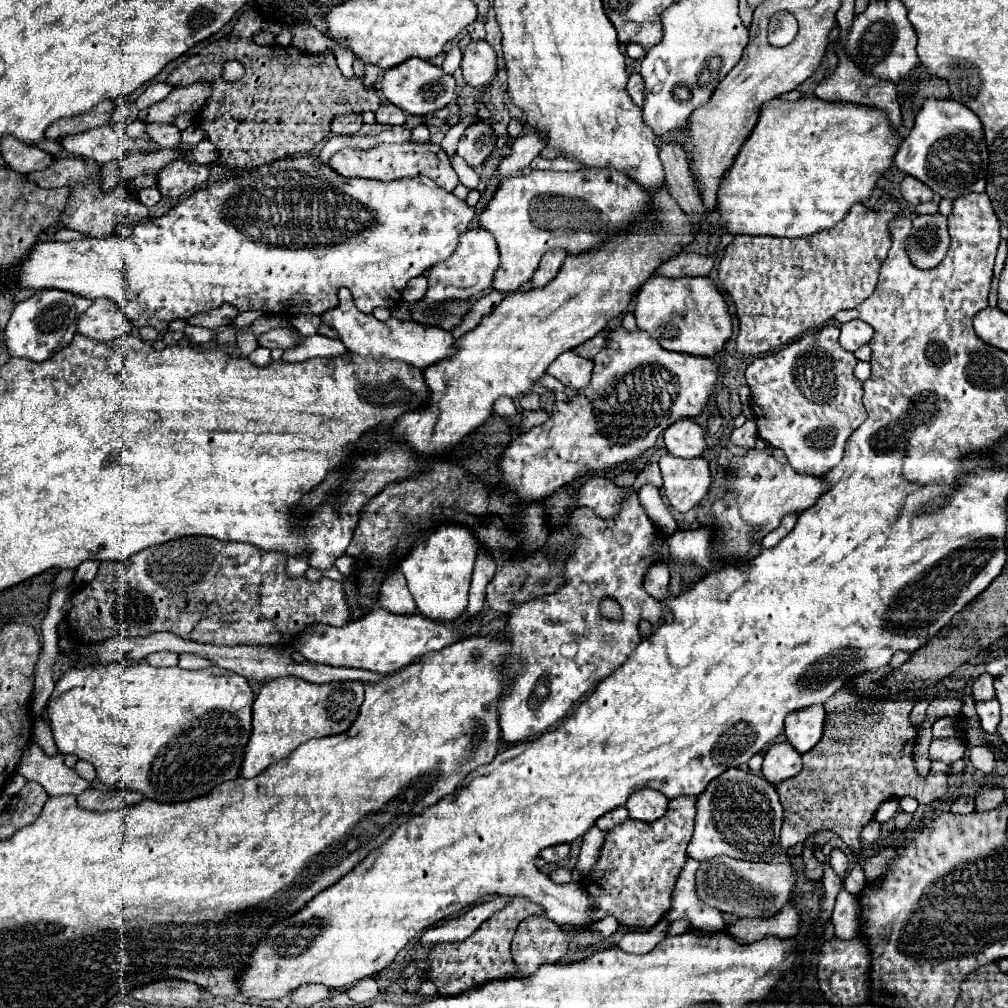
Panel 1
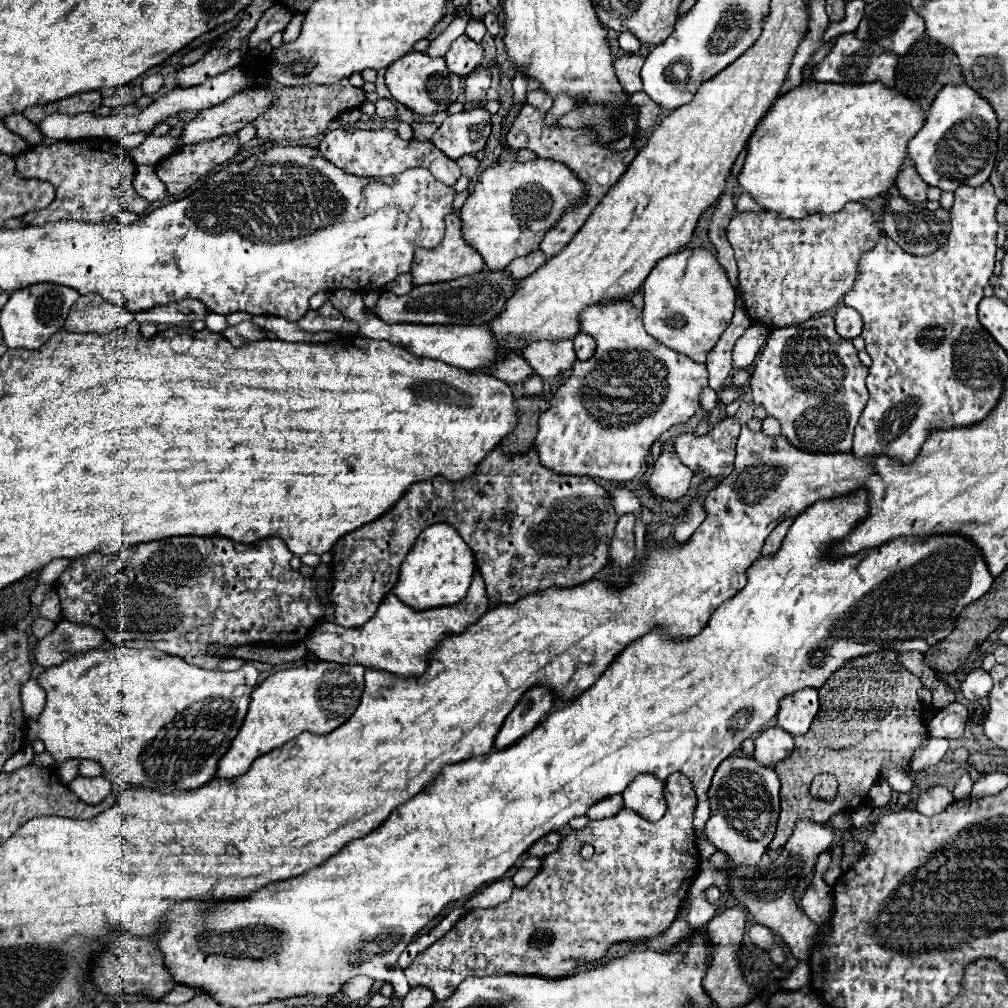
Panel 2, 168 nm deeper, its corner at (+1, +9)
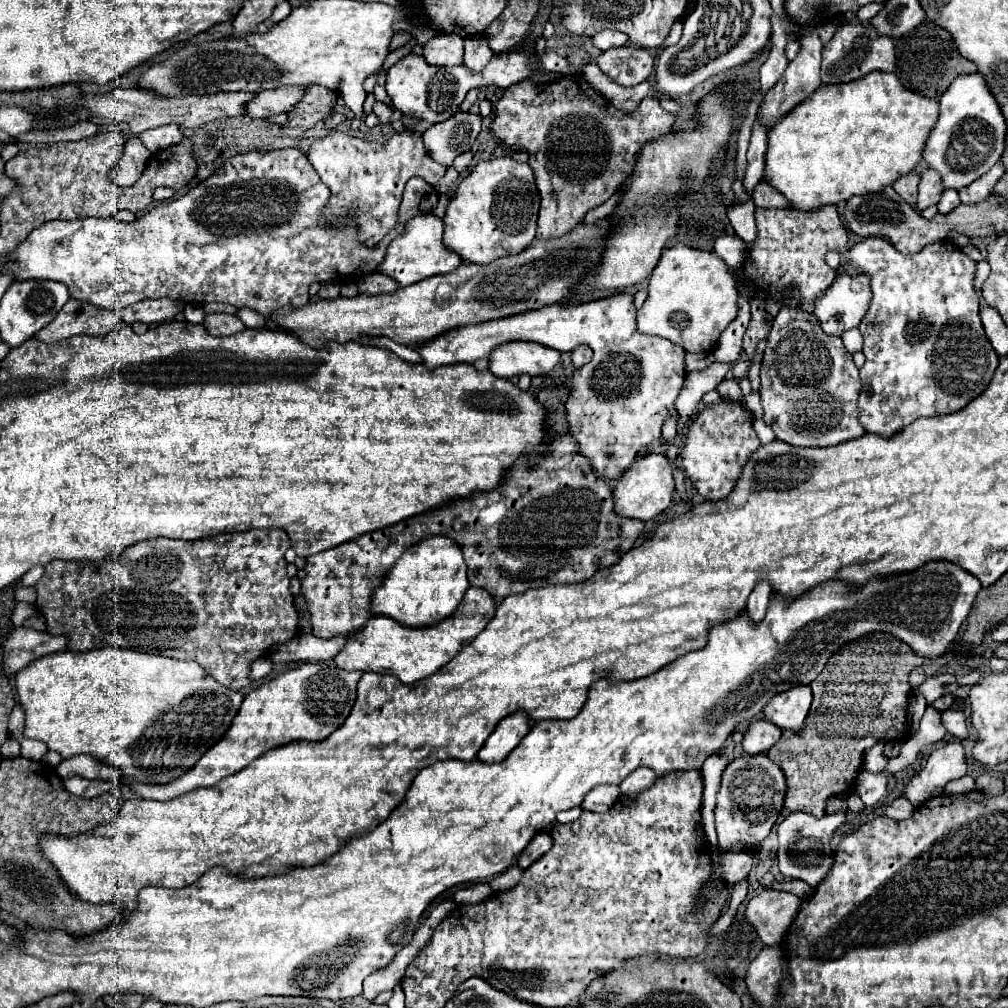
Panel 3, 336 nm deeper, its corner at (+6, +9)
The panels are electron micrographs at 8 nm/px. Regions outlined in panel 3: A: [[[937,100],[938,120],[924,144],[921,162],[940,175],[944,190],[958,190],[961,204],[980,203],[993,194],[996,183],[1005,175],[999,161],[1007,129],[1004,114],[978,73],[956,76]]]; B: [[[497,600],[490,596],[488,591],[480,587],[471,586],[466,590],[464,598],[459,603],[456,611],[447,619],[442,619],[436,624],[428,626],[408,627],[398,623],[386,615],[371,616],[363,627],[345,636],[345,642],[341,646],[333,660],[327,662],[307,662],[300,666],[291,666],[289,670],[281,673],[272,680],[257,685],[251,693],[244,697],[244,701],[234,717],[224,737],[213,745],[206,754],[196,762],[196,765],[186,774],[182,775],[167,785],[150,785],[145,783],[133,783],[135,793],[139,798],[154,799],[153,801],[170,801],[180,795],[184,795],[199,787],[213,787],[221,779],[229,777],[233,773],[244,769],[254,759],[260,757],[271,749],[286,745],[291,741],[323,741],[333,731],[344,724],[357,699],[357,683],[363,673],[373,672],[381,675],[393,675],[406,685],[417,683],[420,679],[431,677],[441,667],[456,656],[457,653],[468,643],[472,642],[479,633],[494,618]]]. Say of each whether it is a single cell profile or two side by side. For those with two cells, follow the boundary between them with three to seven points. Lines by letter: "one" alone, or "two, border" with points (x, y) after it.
A: two, border (998, 159), (986, 172), (958, 190)
B: two, border (331, 661), (339, 668), (363, 672)

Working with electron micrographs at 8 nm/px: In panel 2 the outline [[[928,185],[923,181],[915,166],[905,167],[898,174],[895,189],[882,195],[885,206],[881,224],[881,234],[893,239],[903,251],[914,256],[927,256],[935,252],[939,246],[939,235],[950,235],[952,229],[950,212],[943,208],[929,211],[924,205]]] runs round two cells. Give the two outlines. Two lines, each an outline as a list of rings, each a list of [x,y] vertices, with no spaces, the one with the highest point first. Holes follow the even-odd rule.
[[[915,166],[900,170],[895,184],[900,196],[912,203],[922,204],[926,201],[927,188],[927,183],[923,181]]]
[[[892,189],[882,197],[885,198],[885,206],[881,211],[881,215],[883,215],[881,234],[889,236],[903,251],[910,253],[910,255],[930,255],[937,250],[940,244],[939,235],[950,235],[952,226],[950,212],[947,212],[947,210],[939,208],[937,211],[929,211],[924,203],[912,203],[900,196],[896,189]]]

